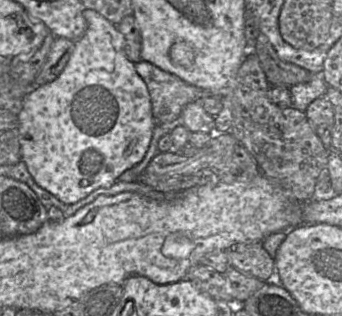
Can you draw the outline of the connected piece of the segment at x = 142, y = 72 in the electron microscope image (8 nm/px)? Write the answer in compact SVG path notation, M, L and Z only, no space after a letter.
M140 60L135 63L135 69L147 86L155 124L178 123L186 104L213 95L149 62Z

